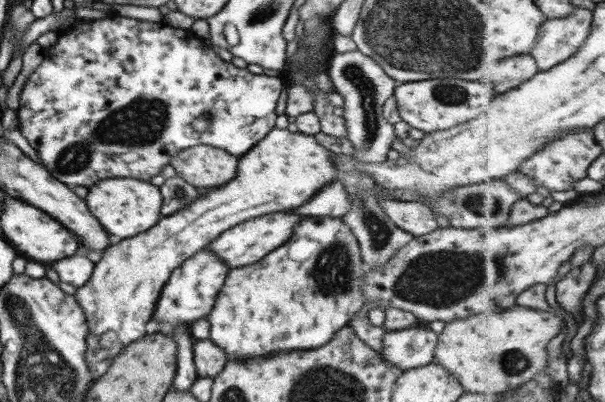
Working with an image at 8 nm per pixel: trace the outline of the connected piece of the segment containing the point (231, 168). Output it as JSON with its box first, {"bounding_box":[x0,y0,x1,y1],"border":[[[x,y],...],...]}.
{"bounding_box":[169,145,238,189],"border":[[[195,145],[178,152],[169,165],[195,188],[214,189],[236,177],[238,161],[224,149]]]}

